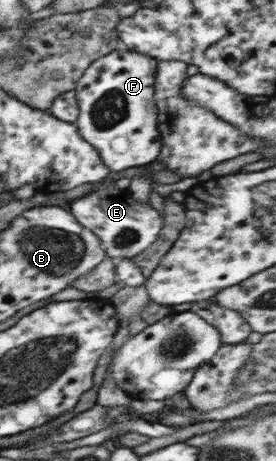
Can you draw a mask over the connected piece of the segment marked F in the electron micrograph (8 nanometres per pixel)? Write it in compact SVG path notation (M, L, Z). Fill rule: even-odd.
M120 47L93 62L74 87L79 107L75 124L111 171L144 166L157 161L161 152L163 142L157 128L159 112L154 98L157 64L156 57Z

